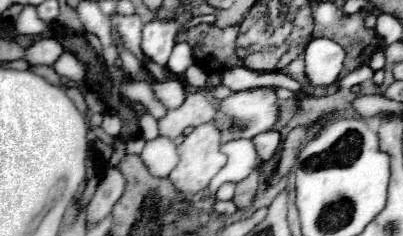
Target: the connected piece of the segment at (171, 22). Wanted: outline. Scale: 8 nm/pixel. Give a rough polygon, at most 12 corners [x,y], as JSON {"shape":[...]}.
{"shape":[[154,19],[142,29],[142,53],[164,73],[180,23]]}

